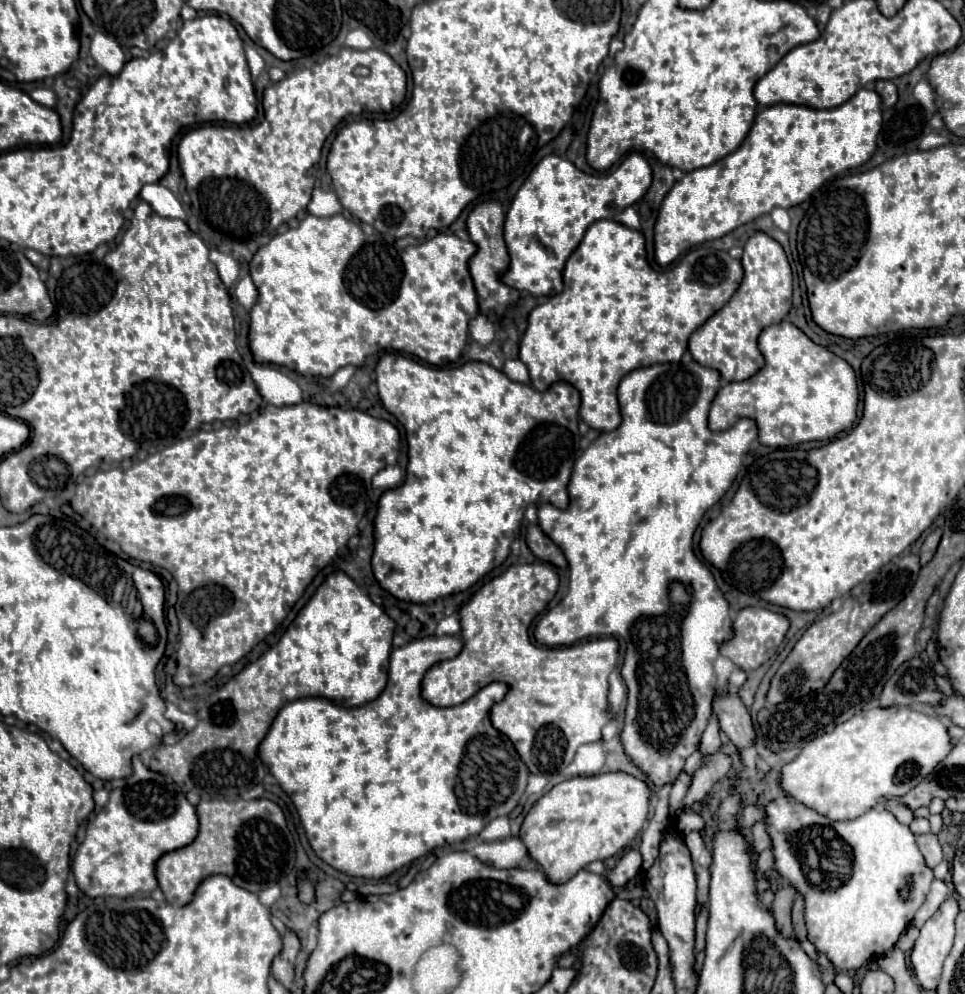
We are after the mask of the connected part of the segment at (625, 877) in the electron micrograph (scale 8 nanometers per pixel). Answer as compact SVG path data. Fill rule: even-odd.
M631 849L623 853L623 857L617 861L617 865L609 871L607 879L615 887L623 887L629 879L633 879L641 869L641 853L637 849Z

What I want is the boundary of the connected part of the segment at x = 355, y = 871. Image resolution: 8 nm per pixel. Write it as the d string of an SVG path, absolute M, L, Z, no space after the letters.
M445 635L445 637L415 639L415 641L407 643L405 647L399 647L399 649L391 651L387 687L383 689L383 693L375 701L371 701L367 705L361 705L361 707L353 707L353 709L339 707L339 705L335 705L327 699L321 699L321 697L307 697L307 699L291 701L279 711L279 715L275 717L269 733L261 741L261 745L257 749L261 761L269 767L271 775L279 781L281 789L291 797L291 801L293 801L293 805L299 813L301 825L305 829L305 835L309 839L309 845L313 847L315 855L319 859L323 859L327 865L331 865L333 869L337 869L341 873L347 873L351 877L381 879L381 877L393 873L395 869L411 863L413 859L427 855L435 847L443 847L443 845L449 845L453 841L463 841L471 835L477 835L489 821L493 821L501 815L509 815L517 807L517 803L519 803L519 799L521 799L521 795L527 787L529 769L521 761L513 743L503 733L499 733L491 723L485 723L485 715L489 715L491 707L505 697L509 687L503 682L490 683L475 693L469 701L465 701L457 707L447 707L447 709L433 707L421 697L421 679L423 679L425 671L431 665L435 665L439 659L449 659L449 657L457 655L459 651L461 651L461 639L457 639L457 637L447 637Z

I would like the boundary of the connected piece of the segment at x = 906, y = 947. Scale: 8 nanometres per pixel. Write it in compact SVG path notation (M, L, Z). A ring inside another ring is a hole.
M915 925L907 927L907 931L905 931L905 933L899 937L899 941L897 941L897 947L901 947L901 951L903 951L903 953L909 953L909 951L913 949L913 943L915 943L917 935L919 935L919 929L917 929Z

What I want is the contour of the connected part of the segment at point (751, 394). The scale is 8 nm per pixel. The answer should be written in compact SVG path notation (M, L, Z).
M781 321L777 325L769 325L759 335L759 351L765 359L765 365L747 381L727 383L723 385L709 409L709 429L711 431L725 431L735 421L749 417L755 419L759 429L759 441L767 447L789 447L809 441L830 440L843 433L845 429L853 427L857 417L857 381L855 371L851 365L837 357L835 353L827 351L821 345L815 345L803 331L799 331L791 321Z

